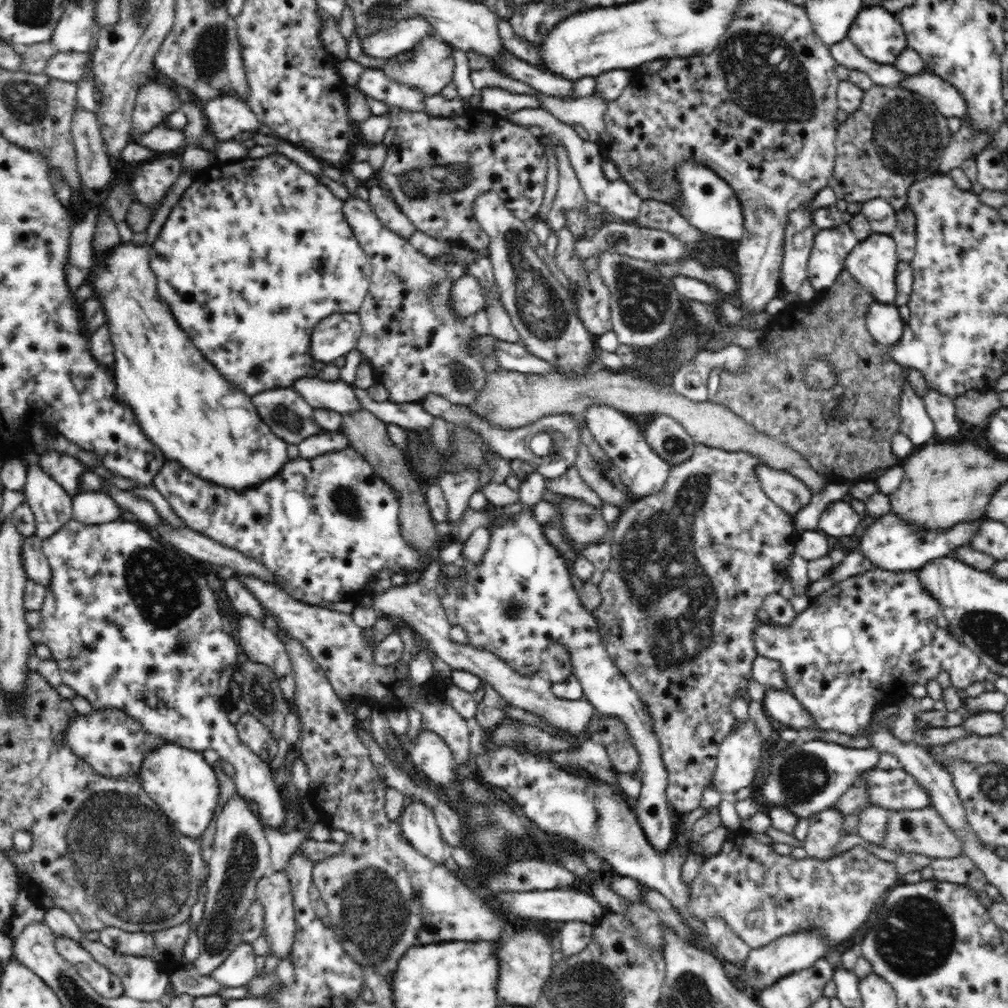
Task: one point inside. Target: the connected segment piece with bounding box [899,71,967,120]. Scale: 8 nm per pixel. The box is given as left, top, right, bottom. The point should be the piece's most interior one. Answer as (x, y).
(949, 101)

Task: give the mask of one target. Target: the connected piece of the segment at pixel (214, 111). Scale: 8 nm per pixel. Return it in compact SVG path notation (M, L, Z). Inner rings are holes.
M222 94L202 105L204 116L208 119L205 133L220 142L232 141L245 131L258 131L262 124L241 98Z

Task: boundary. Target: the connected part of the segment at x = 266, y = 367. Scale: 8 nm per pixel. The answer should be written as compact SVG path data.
M268 154L256 159L246 156L244 159L230 162L218 161L196 173L193 183L171 208L158 236L151 244L150 267L156 275L160 297L168 303L168 307L174 312L174 318L186 331L186 335L190 336L190 340L196 344L196 348L204 358L210 361L226 380L230 380L250 396L266 390L292 386L292 382L300 378L316 377L318 371L313 367L316 359L312 357L310 351L310 338L314 326L331 314L356 313L368 294L372 266L344 216L342 205L343 201L316 176L283 154Z

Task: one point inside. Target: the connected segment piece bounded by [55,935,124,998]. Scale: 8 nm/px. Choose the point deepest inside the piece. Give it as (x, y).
(99, 977)

